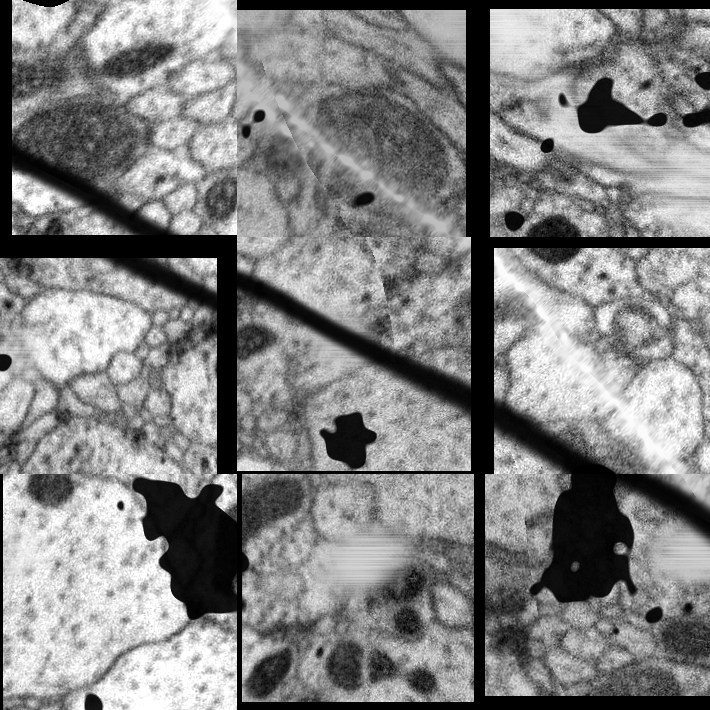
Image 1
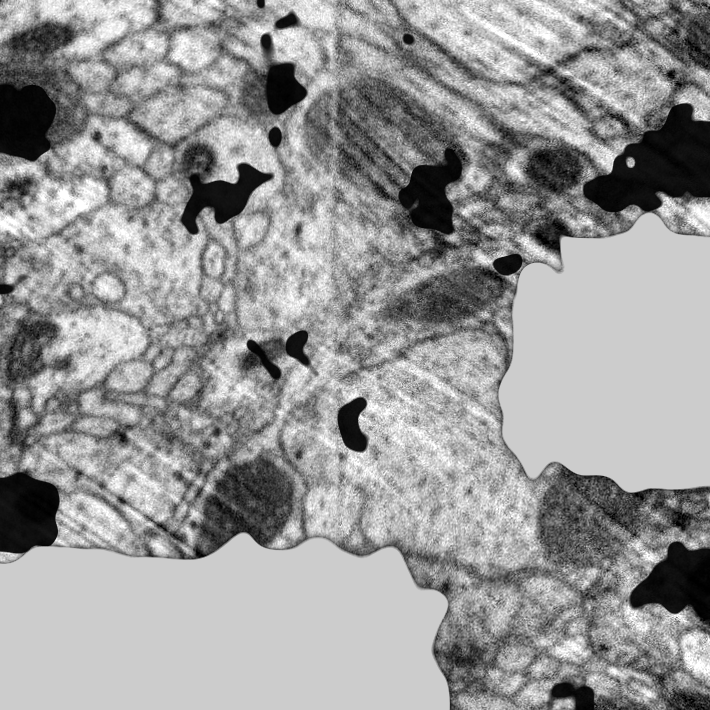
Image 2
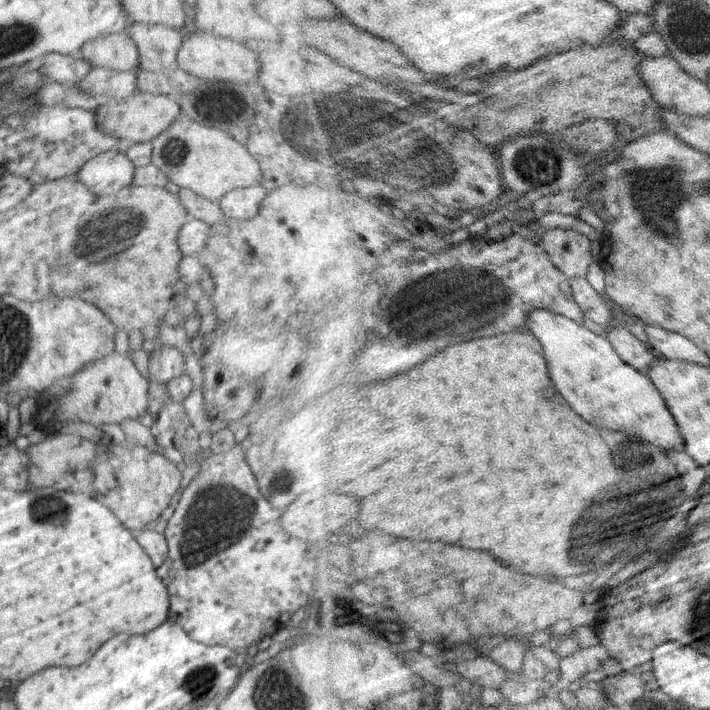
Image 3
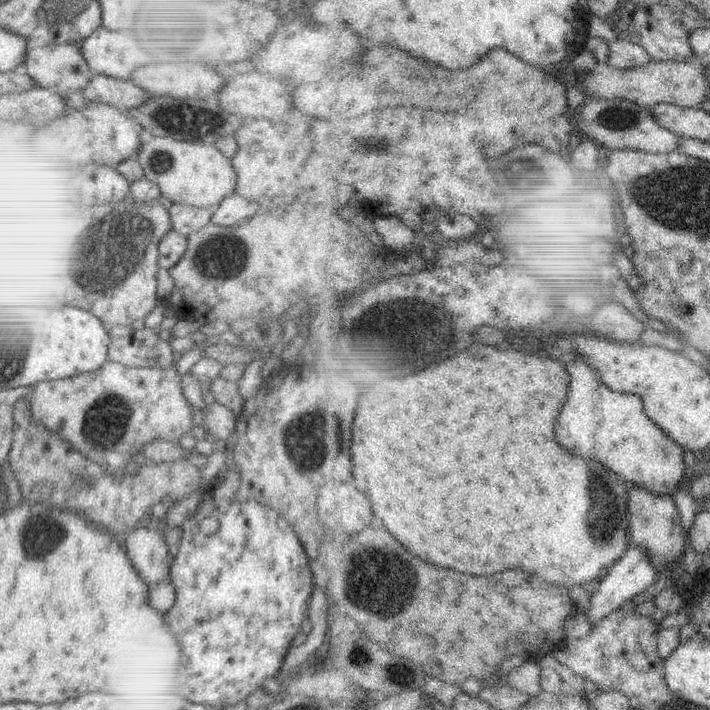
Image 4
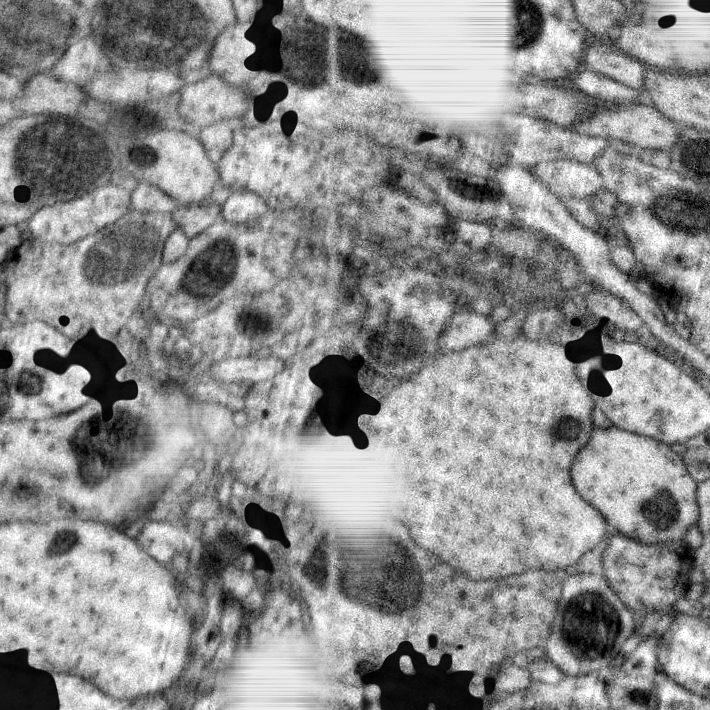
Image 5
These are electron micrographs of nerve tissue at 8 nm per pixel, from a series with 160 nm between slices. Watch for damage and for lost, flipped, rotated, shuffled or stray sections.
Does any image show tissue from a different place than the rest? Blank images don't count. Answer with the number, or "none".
none

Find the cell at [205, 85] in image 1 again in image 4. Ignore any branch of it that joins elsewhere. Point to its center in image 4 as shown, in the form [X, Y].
[63, 68]

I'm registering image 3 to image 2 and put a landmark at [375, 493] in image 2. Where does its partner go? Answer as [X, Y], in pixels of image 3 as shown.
[373, 495]

